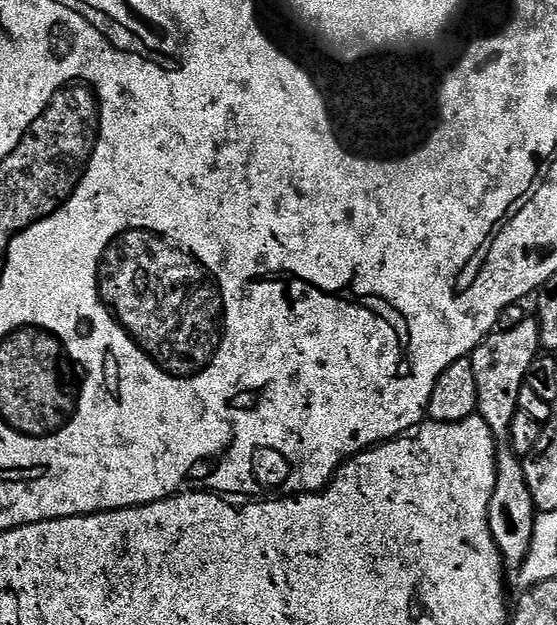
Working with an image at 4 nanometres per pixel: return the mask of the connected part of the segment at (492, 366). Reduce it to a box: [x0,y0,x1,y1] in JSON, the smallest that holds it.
[470,317,540,571]

